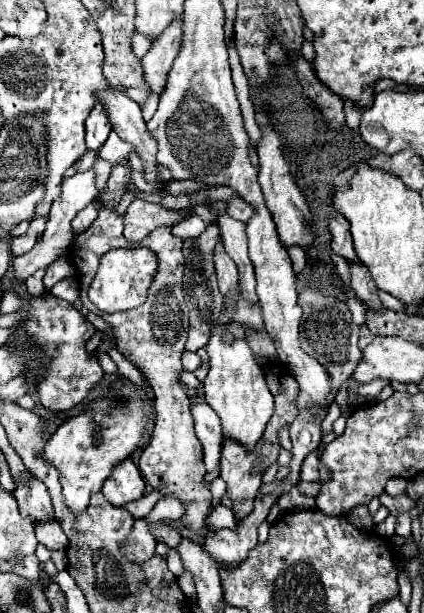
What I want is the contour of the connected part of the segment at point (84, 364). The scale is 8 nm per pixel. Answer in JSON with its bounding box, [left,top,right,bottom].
[27,297,103,413]

